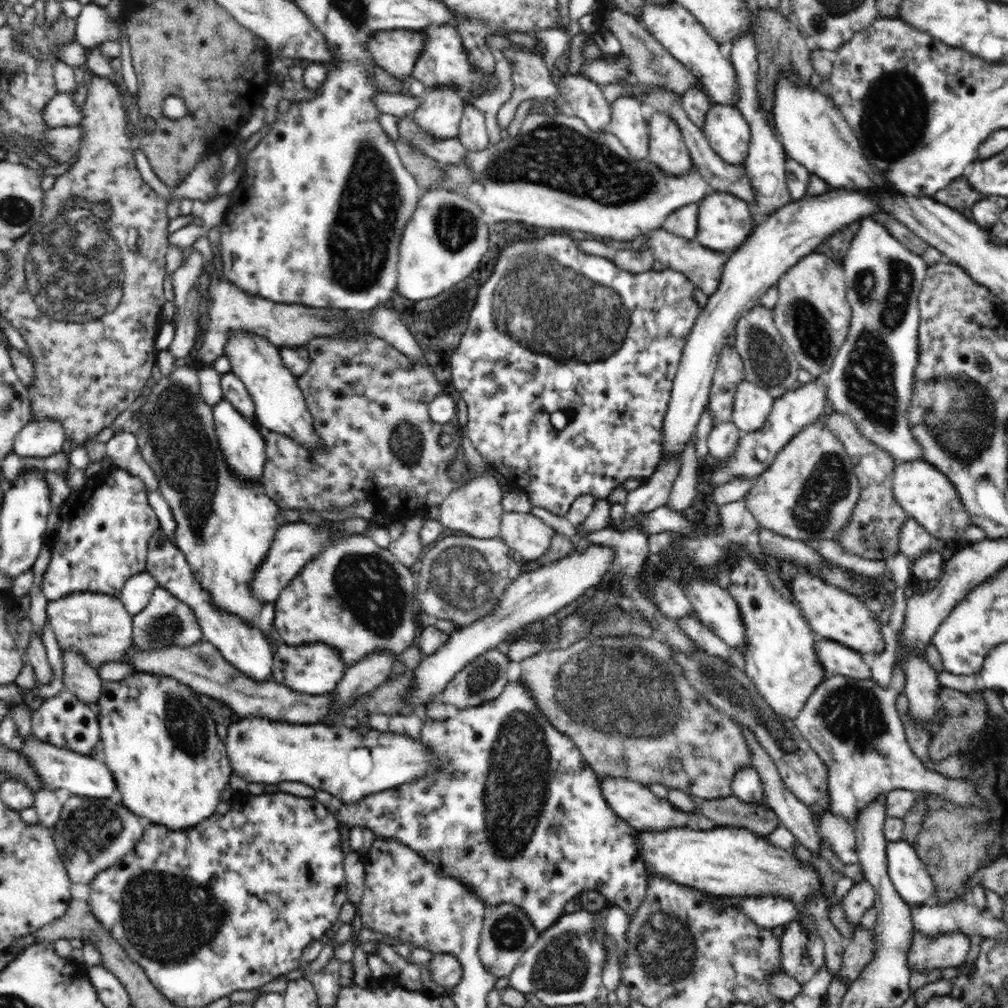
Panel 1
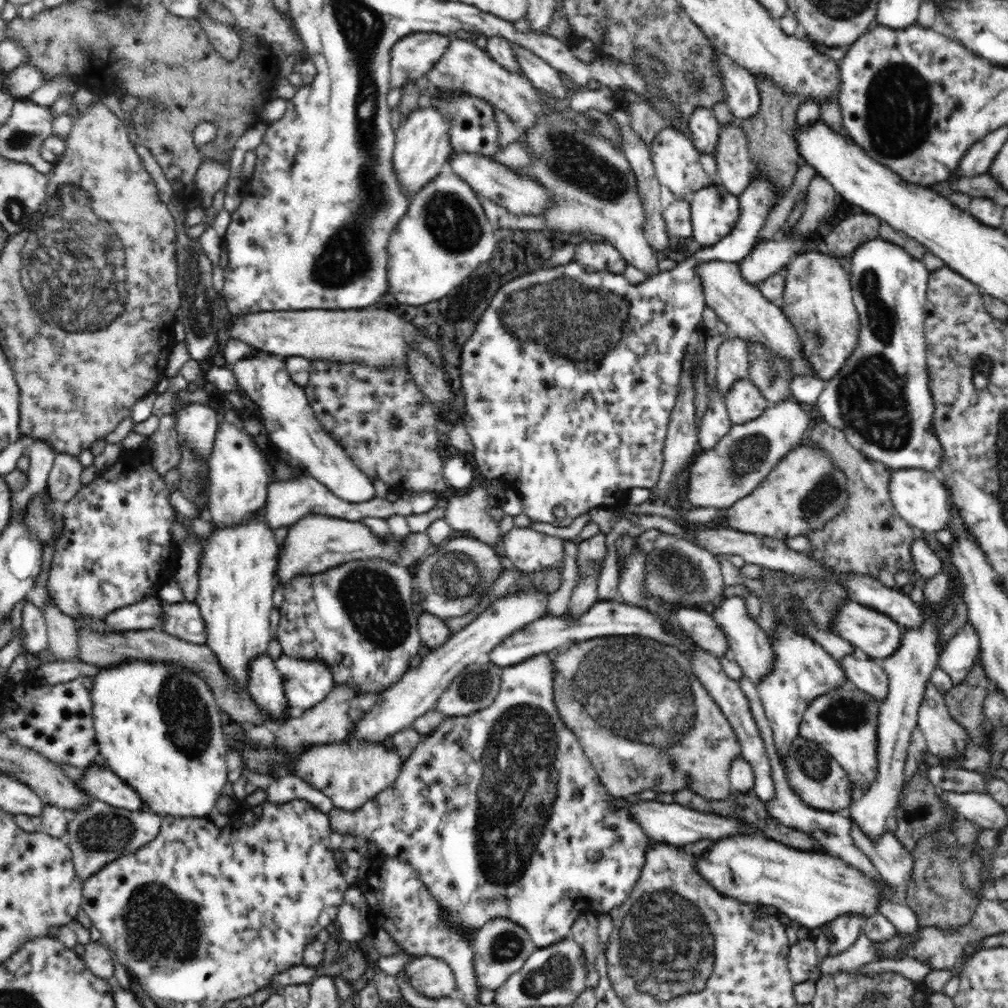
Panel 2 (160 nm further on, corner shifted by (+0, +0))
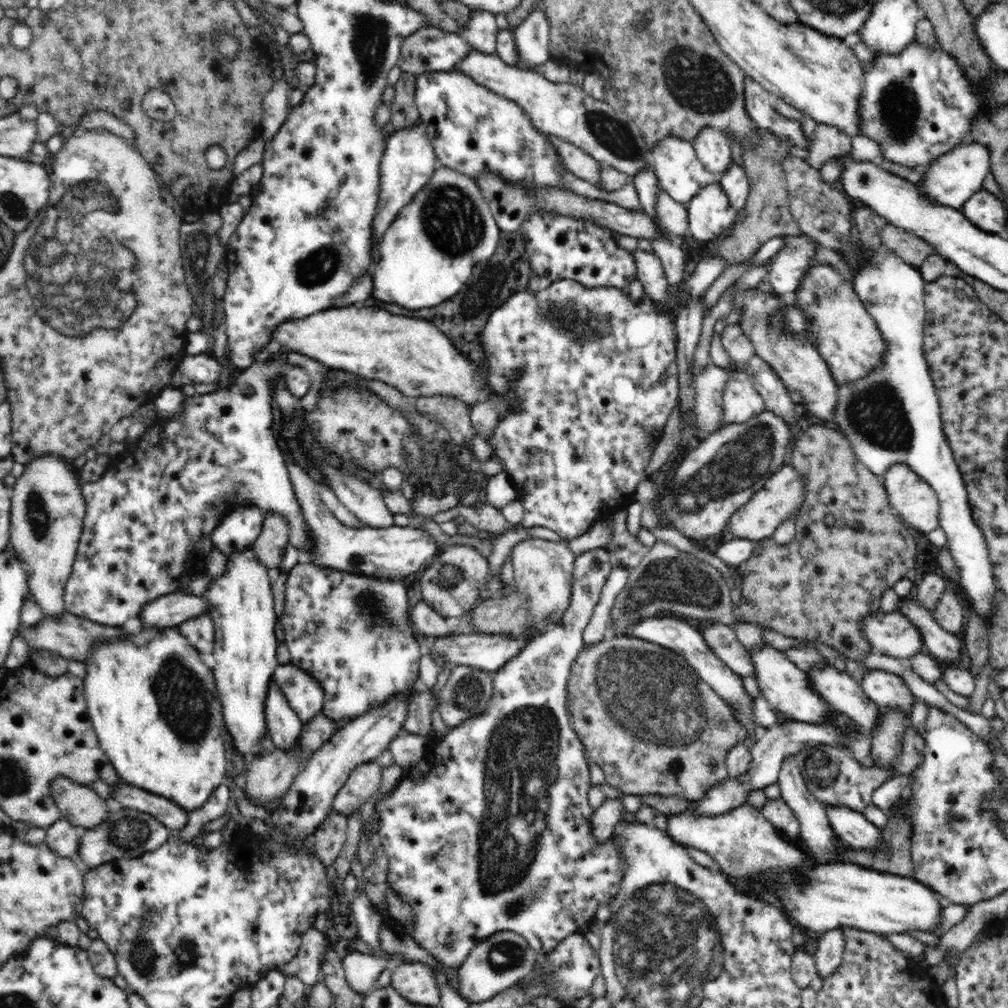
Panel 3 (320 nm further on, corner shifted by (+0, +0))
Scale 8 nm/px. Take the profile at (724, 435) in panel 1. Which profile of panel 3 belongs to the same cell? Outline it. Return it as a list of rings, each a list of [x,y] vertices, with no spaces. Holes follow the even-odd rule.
[[[708,365],[695,376],[693,387],[695,390],[696,435],[698,443],[721,426],[723,413],[723,390],[729,377],[728,370]]]

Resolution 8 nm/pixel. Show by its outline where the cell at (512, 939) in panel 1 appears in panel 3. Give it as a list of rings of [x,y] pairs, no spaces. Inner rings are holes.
[[[511,931],[494,933],[492,937],[474,948],[460,966],[458,993],[469,1005],[485,1002],[495,995],[505,992],[506,988],[528,978],[534,970],[536,956],[538,956],[537,952],[520,934]]]

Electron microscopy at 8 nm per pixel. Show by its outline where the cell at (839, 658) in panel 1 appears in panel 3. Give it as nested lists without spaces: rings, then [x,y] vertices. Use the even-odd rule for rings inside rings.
[[[868,669],[860,685],[866,696],[881,708],[903,710],[910,715],[916,697],[901,676],[884,670]]]

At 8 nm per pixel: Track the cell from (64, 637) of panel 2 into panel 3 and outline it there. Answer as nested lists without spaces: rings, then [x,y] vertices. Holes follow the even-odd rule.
[[[44,453],[28,462],[24,474],[11,490],[10,547],[27,564],[29,593],[45,615],[57,617],[66,613],[66,582],[78,550],[86,517],[79,470],[62,456]]]

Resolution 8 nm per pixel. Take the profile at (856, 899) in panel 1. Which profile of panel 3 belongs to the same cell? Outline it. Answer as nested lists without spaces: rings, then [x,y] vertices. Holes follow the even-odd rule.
[[[842,928],[826,931],[818,942],[818,950],[813,956],[818,975],[829,978],[842,964],[846,937]]]

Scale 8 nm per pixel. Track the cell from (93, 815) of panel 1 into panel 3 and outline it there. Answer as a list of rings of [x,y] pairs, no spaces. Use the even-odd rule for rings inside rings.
[[[122,808],[116,812],[108,812],[102,824],[92,830],[85,830],[78,848],[79,862],[85,870],[100,866],[114,859],[138,858],[141,854],[152,852],[168,840],[170,830],[155,816],[147,812]]]

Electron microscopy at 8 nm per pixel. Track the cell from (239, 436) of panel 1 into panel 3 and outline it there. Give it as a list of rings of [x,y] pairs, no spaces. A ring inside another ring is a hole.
[[[240,504],[240,508],[232,508],[232,512],[213,531],[213,546],[225,555],[242,552],[261,534],[264,518],[253,504]]]

